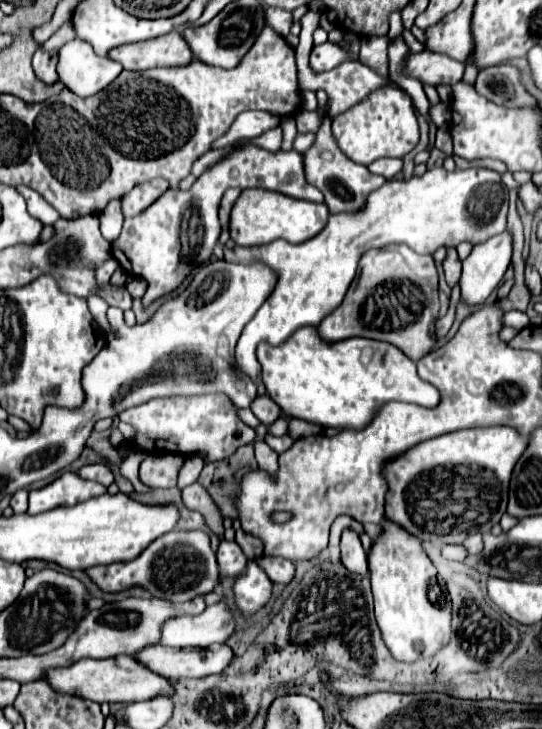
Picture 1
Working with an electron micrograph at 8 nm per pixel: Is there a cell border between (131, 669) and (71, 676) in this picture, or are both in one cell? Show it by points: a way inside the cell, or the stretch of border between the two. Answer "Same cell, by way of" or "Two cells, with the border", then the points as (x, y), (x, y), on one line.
Same cell, by way of (105, 673)

